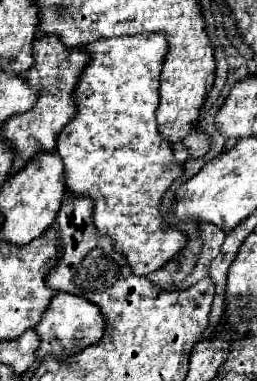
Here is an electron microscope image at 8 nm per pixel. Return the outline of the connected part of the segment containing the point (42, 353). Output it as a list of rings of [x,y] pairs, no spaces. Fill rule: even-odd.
[[[57,292],[53,296],[53,300],[49,302],[49,308],[45,310],[45,316],[39,320],[35,332],[41,338],[41,344],[39,344],[37,352],[35,352],[37,360],[43,360],[45,356],[65,360],[65,358],[75,356],[81,350],[85,350],[87,346],[97,344],[101,340],[101,336],[105,334],[105,316],[87,298],[67,294],[67,292]]]

